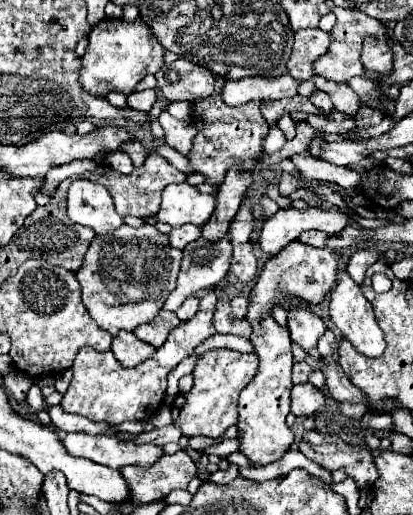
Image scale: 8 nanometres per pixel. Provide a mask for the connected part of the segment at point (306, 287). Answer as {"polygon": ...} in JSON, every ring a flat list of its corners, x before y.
{"polygon":[[292,241,264,265,254,285,246,319,252,325,250,341,256,349,256,355,260,357,260,367,256,377,248,383,248,387,244,387,244,417,240,417,240,423,236,427,240,441,238,451,246,455,248,461,256,467,282,459,282,455,294,443,294,431,284,423,286,415,290,413,290,385,292,385,290,377,294,363,290,353,290,333,286,327,280,327,274,321,270,309,284,295,300,297,308,303,320,303,326,297,326,293,332,289,338,269,340,269,338,251,332,251,328,247,316,249,300,241]]}

